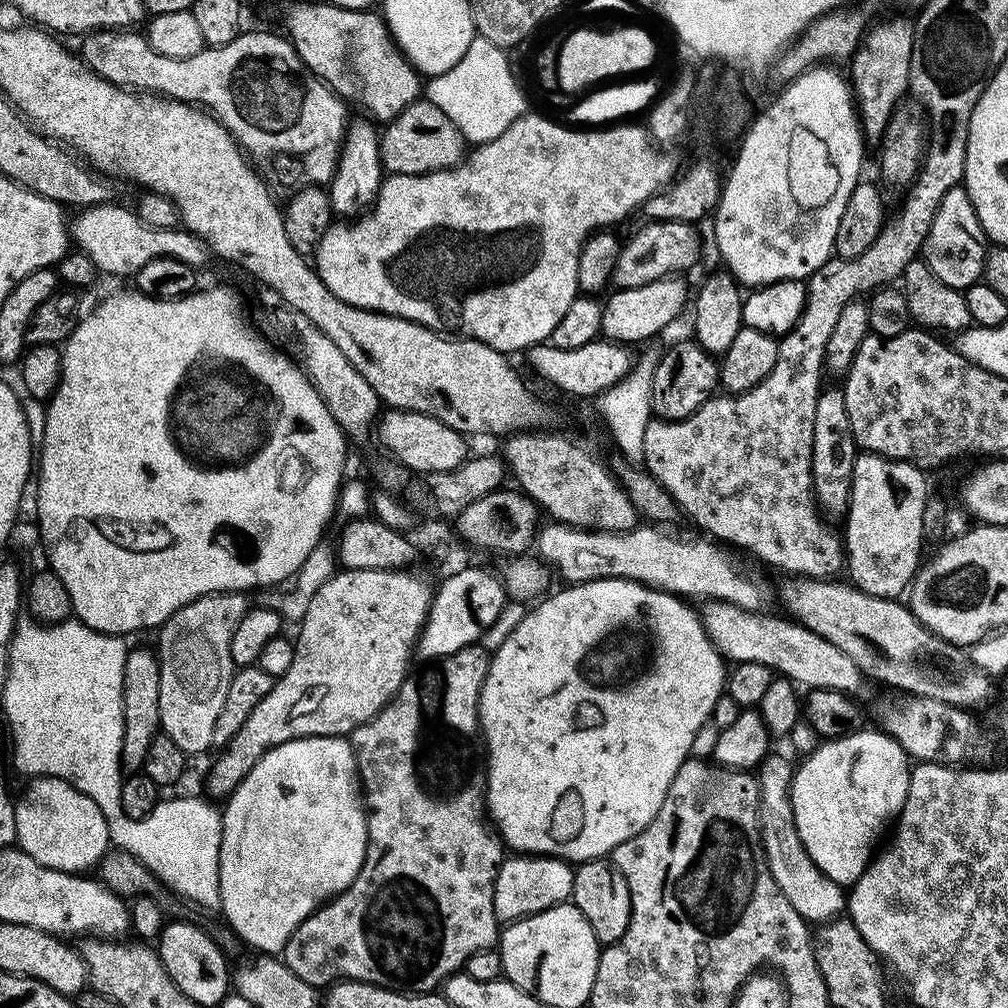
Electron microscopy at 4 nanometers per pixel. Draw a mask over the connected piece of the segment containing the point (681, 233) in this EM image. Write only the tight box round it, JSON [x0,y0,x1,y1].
[611,220,700,289]

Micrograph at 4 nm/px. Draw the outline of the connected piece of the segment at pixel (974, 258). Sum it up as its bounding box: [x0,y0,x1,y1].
[922,187,990,289]

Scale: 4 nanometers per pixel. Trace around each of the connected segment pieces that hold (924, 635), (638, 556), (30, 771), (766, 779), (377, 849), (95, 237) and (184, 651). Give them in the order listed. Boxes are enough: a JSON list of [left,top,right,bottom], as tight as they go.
[[780,576,993,710],[534,522,763,612],[2,618,224,908],[758,753,846,922],[282,642,506,994],[70,202,210,277],[158,592,249,754]]

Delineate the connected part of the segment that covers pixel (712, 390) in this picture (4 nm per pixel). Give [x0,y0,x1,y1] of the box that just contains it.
[652,339,720,420]

